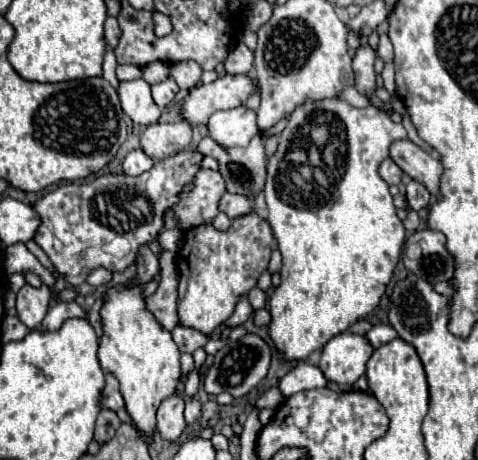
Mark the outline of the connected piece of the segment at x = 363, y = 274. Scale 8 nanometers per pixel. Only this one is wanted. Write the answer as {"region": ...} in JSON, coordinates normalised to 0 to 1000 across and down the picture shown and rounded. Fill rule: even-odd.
{"region":[[[711,213],[644,222],[628,235],[619,235],[611,257],[603,257],[603,274],[594,278],[594,287],[586,296],[582,330],[561,348],[561,387],[556,387],[556,409],[552,409],[556,443],[561,443],[561,457],[565,457],[561,483],[573,500],[573,517],[582,526],[586,548],[590,548],[590,591],[586,591],[590,613],[573,630],[573,639],[565,643],[565,687],[569,687],[569,696],[561,704],[561,726],[565,726],[577,761],[590,770],[594,783],[640,783],[653,765],[669,765],[686,748],[690,735],[724,722],[745,696],[770,687],[795,661],[795,648],[808,635],[808,622],[820,609],[824,583],[837,565],[837,548],[841,548],[841,530],[845,530],[845,491],[841,491],[841,478],[828,470],[828,448],[820,439],[820,422],[812,417],[812,400],[791,383],[791,361],[799,357],[799,348],[812,343],[816,309],[841,304],[841,300],[849,300],[845,274],[824,270],[791,235],[782,235],[782,230],[741,235]],[[628,361],[649,361],[653,378],[628,378],[623,374]]]}

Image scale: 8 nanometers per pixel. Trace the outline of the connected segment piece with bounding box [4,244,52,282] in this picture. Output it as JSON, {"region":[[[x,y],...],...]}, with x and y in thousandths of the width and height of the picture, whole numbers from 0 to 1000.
{"region":[[[25,530],[8,539],[8,587],[13,596],[63,587],[79,596],[88,613],[109,613],[109,596],[79,570],[79,561],[67,548],[59,548],[50,530]]]}

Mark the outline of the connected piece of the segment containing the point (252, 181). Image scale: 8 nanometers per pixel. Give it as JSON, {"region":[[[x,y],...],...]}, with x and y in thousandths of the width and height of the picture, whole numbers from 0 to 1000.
{"region":[[[431,296],[423,300],[414,330],[460,352],[460,378],[473,391],[477,417],[531,426],[552,404],[556,335],[548,296],[536,296],[515,322],[464,322],[456,309]]]}

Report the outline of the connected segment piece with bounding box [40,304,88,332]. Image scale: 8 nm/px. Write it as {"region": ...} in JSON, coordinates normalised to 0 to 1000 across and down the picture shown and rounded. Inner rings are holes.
{"region":[[[113,661],[113,665],[105,665],[100,670],[100,683],[96,683],[96,691],[88,696],[88,704],[84,704],[84,717],[88,722],[113,722],[113,717],[121,717],[130,704],[134,704],[134,696],[142,696],[142,691],[184,691],[184,683],[180,683],[180,670],[172,670],[167,661]]]}

